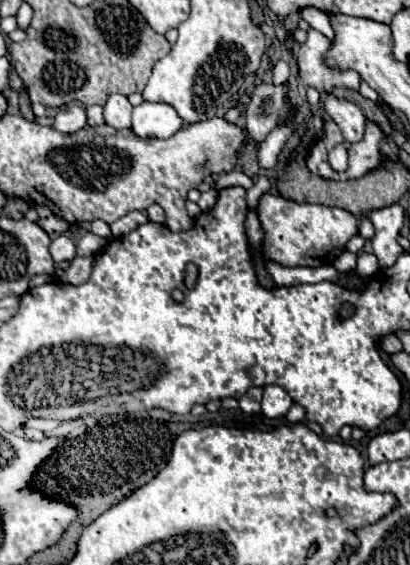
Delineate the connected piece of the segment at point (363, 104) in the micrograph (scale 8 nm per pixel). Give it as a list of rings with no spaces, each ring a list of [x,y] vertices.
[[[335,88],[333,90],[333,94],[337,96],[337,98],[347,98],[349,102],[355,102],[361,110],[363,110],[363,114],[371,120],[371,122],[375,122],[385,134],[389,134],[391,130],[389,130],[389,120],[387,120],[387,116],[383,114],[383,110],[377,106],[377,104],[373,104],[371,100],[367,100],[367,98],[363,98],[359,92],[353,92],[353,90],[345,90],[345,88]]]

